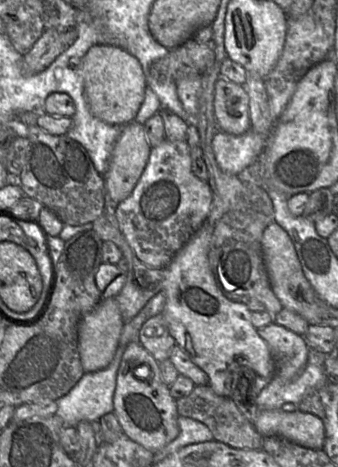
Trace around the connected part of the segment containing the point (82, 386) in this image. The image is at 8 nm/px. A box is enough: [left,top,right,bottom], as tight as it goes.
[56,345,127,427]

